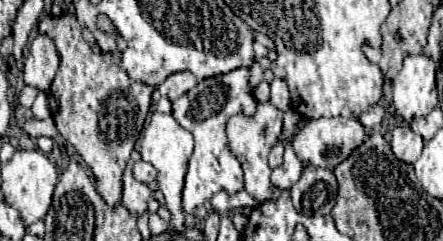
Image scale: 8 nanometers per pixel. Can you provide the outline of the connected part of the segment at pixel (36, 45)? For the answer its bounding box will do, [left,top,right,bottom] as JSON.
[23,36,59,92]

